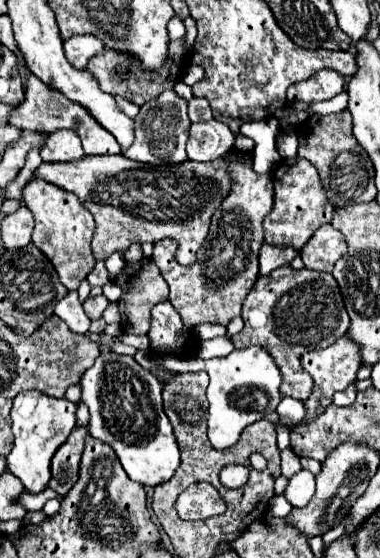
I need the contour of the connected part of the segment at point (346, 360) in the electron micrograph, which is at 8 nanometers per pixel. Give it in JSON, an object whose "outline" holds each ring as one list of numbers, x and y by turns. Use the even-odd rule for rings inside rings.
{"outline":[[343,335,343,339,337,339,337,341,335,341,331,347,327,347,327,349,303,353,301,363,303,363,303,369,315,379,313,393,311,393,311,397,305,401,305,407,307,407,307,417,305,417,305,421,315,419,315,417,331,403,335,391,343,391,343,389,347,389,353,381,357,381,357,371,363,367,359,345,355,345,355,341,353,341,349,335]]}

